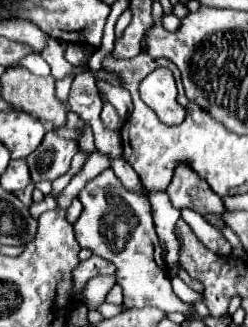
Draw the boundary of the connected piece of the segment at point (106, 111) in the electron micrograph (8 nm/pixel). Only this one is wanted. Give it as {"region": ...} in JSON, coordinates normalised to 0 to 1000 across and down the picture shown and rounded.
{"region":[[[419,315],[419,321],[411,321],[403,358],[411,358],[419,388],[435,388],[435,394],[476,394],[476,388],[484,388],[484,358],[476,358],[468,333],[460,333],[444,315]]]}

